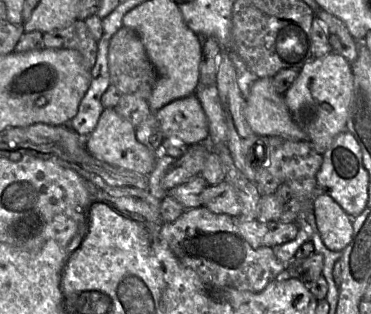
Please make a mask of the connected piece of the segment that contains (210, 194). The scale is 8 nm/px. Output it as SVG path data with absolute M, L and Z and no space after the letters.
M227 181L216 185L208 185L203 191L202 203L203 206L214 213L224 213L238 217L242 212L238 194Z

